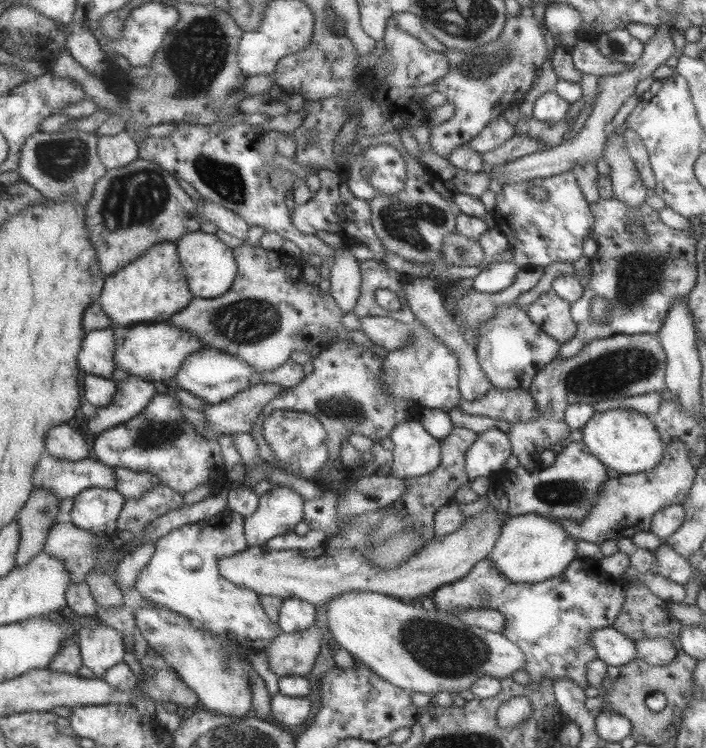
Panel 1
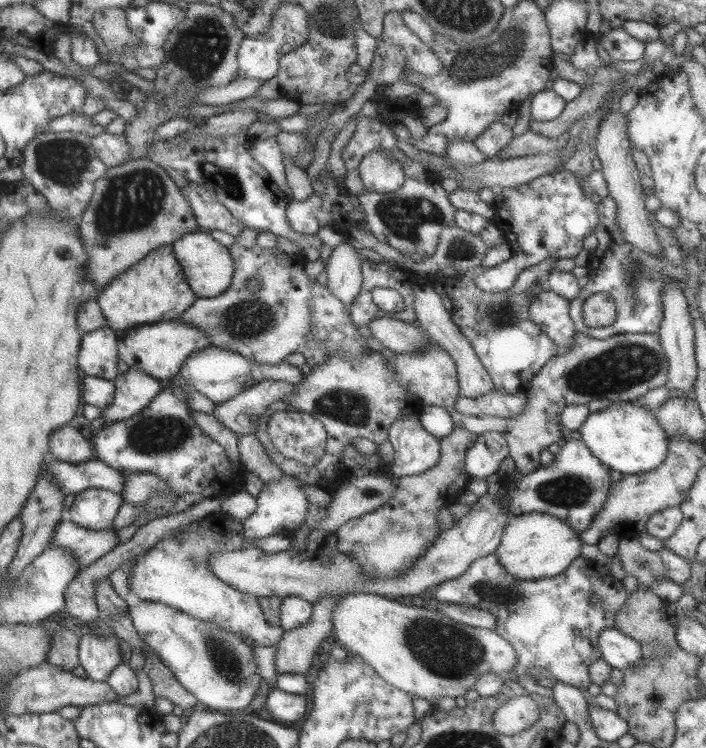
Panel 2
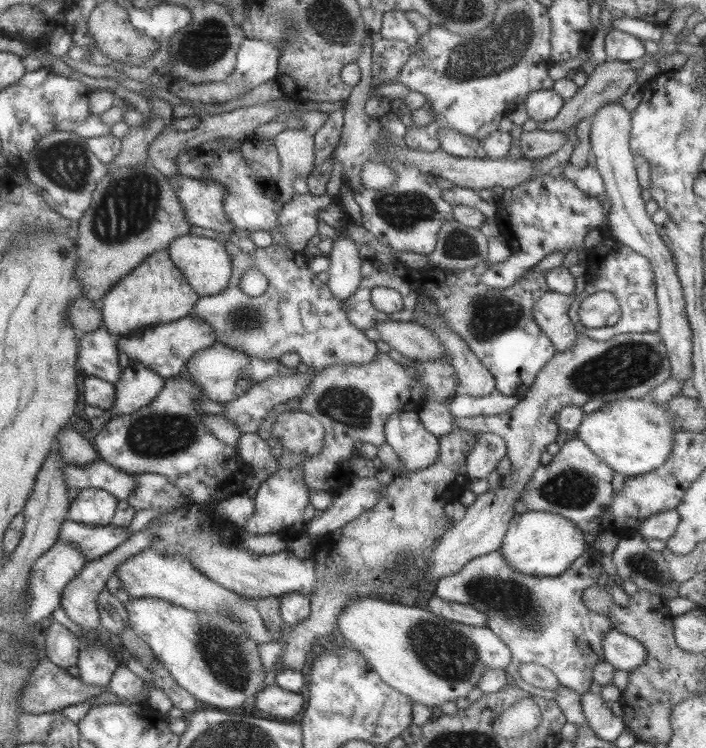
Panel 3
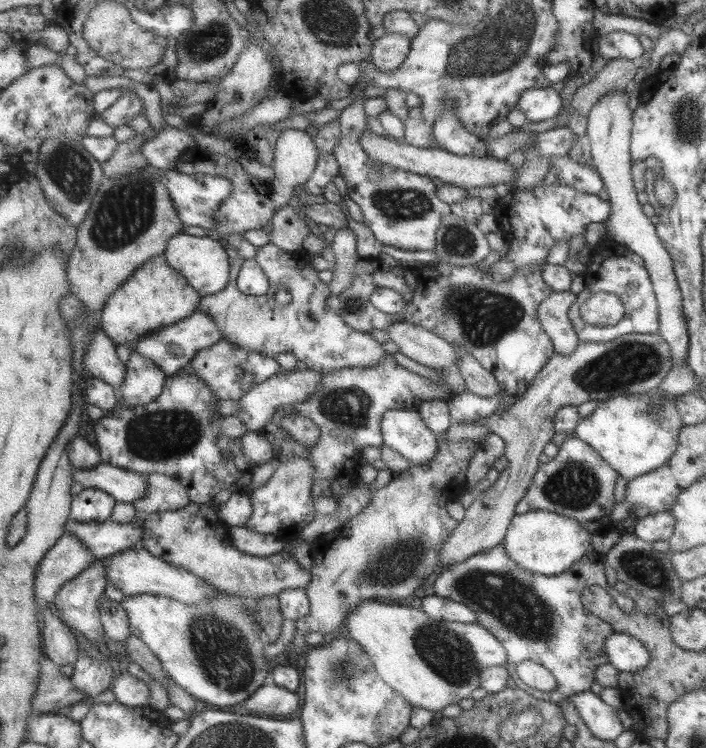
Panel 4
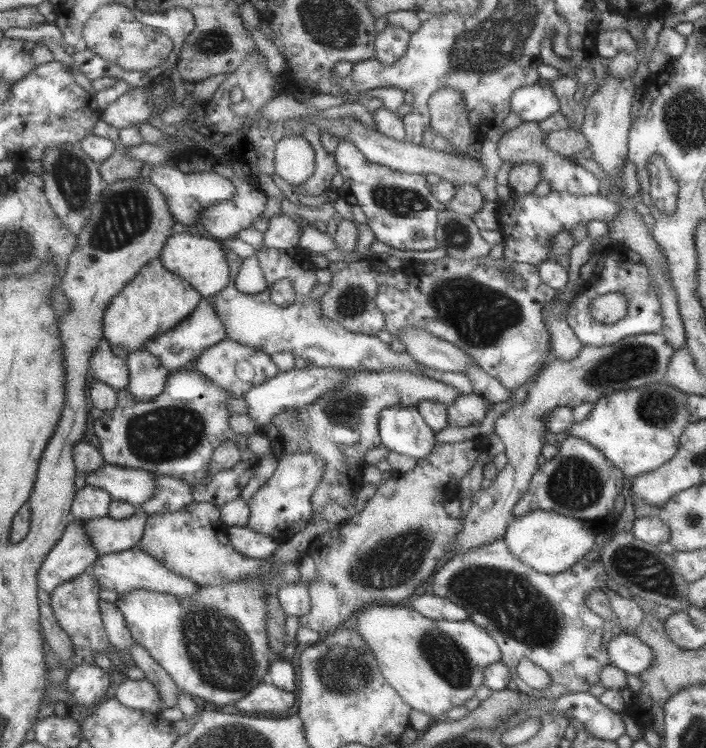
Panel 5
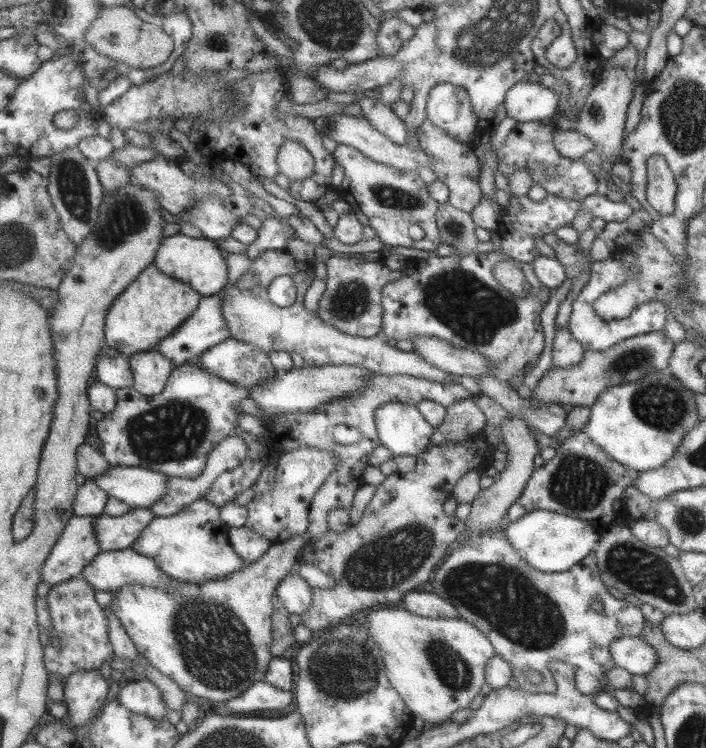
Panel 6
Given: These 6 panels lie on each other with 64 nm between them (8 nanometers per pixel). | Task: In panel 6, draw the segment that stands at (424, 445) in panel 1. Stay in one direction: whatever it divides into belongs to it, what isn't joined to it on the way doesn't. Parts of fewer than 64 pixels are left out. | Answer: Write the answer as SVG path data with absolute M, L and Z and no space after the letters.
M401 401L380 404L373 413L373 422L379 443L391 454L416 456L427 450L431 434L435 431L416 405Z

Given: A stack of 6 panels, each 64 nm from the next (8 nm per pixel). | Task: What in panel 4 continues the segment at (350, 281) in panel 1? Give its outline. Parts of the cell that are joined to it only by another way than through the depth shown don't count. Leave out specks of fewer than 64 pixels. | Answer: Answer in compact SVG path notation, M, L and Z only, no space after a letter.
M345 226L336 231L329 246L335 254L335 261L331 263L332 279L327 285L331 294L339 294L349 286L354 264L360 258L356 253L355 234Z

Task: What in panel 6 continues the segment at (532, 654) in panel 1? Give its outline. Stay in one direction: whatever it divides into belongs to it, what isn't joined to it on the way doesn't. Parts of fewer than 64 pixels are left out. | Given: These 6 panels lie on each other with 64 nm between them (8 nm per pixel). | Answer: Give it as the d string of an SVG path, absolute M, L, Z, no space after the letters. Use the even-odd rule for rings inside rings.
M501 530L487 531L472 537L470 535L461 542L458 548L454 548L441 560L433 574L431 586L433 594L451 604L458 619L472 624L487 637L495 655L509 664L512 679L517 682L519 689L530 693L552 693L557 690L557 683L547 667L549 662L557 660L573 666L573 688L581 694L590 695L591 692L606 690L605 673L615 667L609 654L609 645L620 637L640 636L646 625L639 607L631 605L625 599L614 598L598 578L593 550L568 571L557 574L541 572L521 558ZM594 600L601 602L600 611L593 611L590 607ZM521 669L531 669L539 673L543 680L539 684L531 684Z

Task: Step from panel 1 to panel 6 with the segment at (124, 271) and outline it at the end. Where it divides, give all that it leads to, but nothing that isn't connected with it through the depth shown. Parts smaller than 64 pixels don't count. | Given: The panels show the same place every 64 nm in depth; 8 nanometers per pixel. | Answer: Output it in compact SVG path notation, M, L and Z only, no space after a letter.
M149 264L111 304L104 320L104 342L126 358L153 349L195 311L199 300L200 295L185 282L161 274Z

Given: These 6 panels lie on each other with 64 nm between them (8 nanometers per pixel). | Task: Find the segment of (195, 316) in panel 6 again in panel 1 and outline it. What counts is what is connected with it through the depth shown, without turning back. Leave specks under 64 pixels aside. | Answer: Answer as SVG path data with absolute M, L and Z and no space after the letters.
M165 321L143 322L129 326L112 326L115 339L114 363L129 375L140 376L152 381L172 380L181 363L191 352L201 349L200 338L186 330L171 326Z

